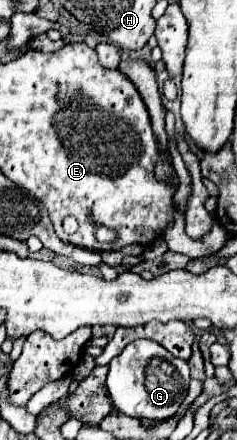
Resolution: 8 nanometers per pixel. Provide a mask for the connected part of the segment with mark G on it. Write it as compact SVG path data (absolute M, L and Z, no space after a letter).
M134 340L108 364L106 388L114 406L132 418L164 420L178 412L186 398L190 368L182 358L172 356L164 346L152 340Z

